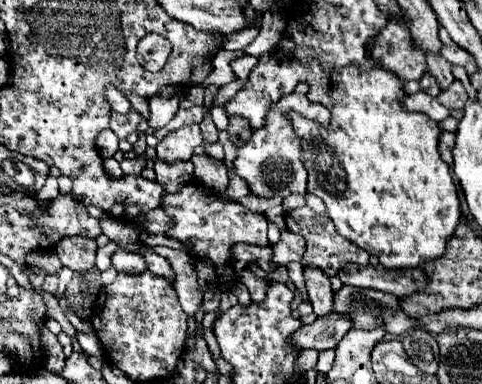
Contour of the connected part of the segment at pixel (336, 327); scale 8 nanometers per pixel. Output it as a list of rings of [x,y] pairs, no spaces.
[[[331,312],[325,318],[317,318],[309,326],[301,326],[291,336],[291,348],[297,348],[297,350],[313,348],[317,352],[335,348],[339,340],[349,332],[349,328],[351,328],[351,320],[347,316],[339,316]]]

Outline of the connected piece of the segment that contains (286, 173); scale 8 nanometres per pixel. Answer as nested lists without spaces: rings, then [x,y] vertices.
[[[291,92],[291,94],[283,94],[279,98],[279,102],[275,102],[267,116],[265,116],[265,124],[257,130],[253,130],[251,138],[239,146],[237,150],[237,158],[233,162],[233,170],[239,178],[243,178],[249,186],[249,192],[259,196],[259,198],[273,198],[273,196],[281,196],[287,198],[291,194],[299,194],[305,196],[307,194],[307,170],[303,166],[303,148],[301,148],[301,136],[295,132],[289,114],[297,112],[305,118],[311,118],[315,122],[319,122],[321,126],[329,124],[329,110],[321,104],[309,102],[303,94]]]

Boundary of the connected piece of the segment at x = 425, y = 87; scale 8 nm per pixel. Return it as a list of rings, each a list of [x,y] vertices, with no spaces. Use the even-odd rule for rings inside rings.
[[[429,72],[423,74],[423,78],[419,80],[419,84],[421,84],[421,90],[423,90],[425,94],[429,94],[429,96],[437,96],[437,94],[439,94],[439,86],[437,86],[435,78],[429,76]]]

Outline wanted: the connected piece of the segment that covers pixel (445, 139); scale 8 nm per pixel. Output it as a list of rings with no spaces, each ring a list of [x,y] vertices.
[[[441,130],[441,136],[439,136],[439,152],[441,152],[441,158],[443,158],[447,164],[453,162],[453,156],[451,156],[453,146],[455,146],[455,132]]]

